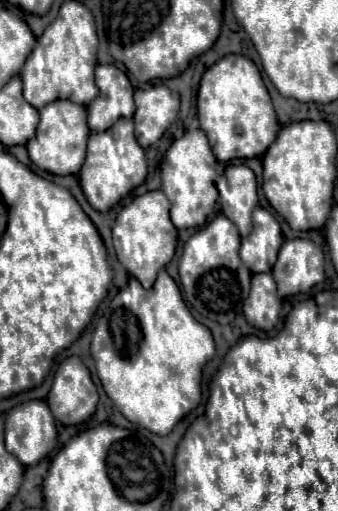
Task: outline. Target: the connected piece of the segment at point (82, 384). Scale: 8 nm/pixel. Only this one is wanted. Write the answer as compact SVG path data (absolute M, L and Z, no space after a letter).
M78 357L60 363L46 401L54 419L62 425L80 425L94 415L98 393L90 371Z

